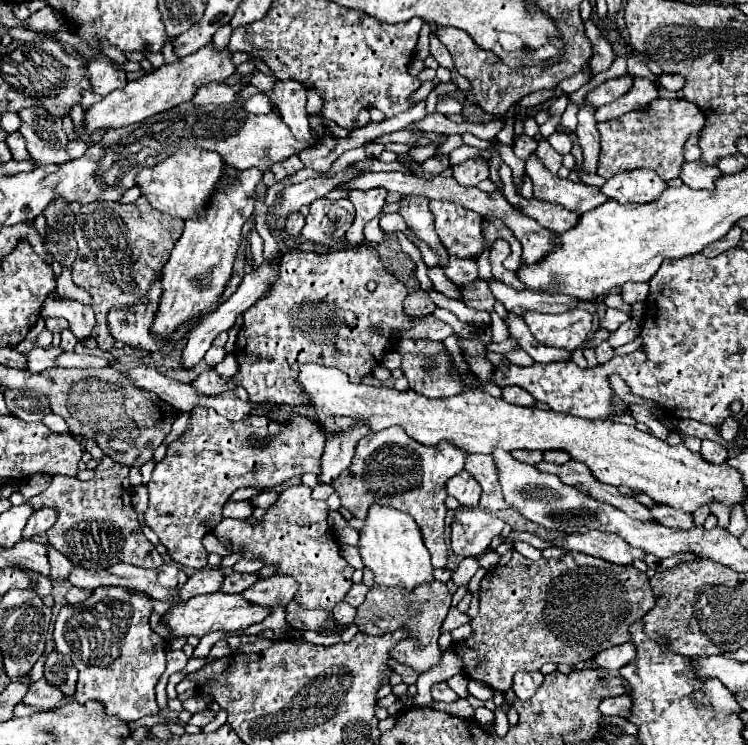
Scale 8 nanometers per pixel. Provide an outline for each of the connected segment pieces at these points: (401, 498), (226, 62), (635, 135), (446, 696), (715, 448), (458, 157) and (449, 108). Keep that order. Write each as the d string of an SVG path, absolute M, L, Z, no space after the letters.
M393 426L383 432L369 432L363 436L355 448L351 466L343 470L343 474L339 474L339 478L335 478L331 484L337 490L341 504L359 520L367 518L371 504L391 506L411 514L423 534L427 550L431 552L433 566L445 568L445 482L463 470L463 458L465 452L449 442L443 442L443 446L423 446L411 440L401 426Z
M207 44L207 48L201 48L195 54L181 58L179 62L163 64L161 68L155 68L153 72L141 76L139 80L127 82L127 86L123 90L113 90L101 102L89 106L83 116L83 128L85 128L87 136L91 138L93 134L97 134L101 130L115 130L115 128L121 128L121 126L127 126L133 122L141 122L149 116L155 116L163 110L169 110L169 108L181 104L181 102L187 102L199 86L213 82L213 80L221 82L227 76L231 76L233 72L235 72L235 66L231 62L231 56L227 52L217 52L211 44Z
M657 98L647 104L645 110L633 110L623 114L621 118L599 122L601 132L601 154L597 174L603 178L611 178L617 172L635 170L635 168L651 168L665 182L677 178L685 164L683 160L683 144L689 136L697 134L703 128L703 112L687 102L687 100L663 100Z
M445 682L433 684L431 692L433 692L433 700L441 700L441 702L455 702L457 700L457 694Z
M703 440L701 456L707 462L711 462L711 464L725 464L728 459L727 448L725 446L719 446L719 444L711 442L711 440Z
M463 144L448 154L451 167L467 159L474 158L475 156L481 156L482 158L485 158L485 160L489 161L491 153L489 152L489 149L480 150L476 147Z
M447 98L447 100L437 103L436 110L437 112L441 112L441 114L445 114L445 116L453 116L453 114L463 112L463 104L457 102L457 100L453 100L453 98Z

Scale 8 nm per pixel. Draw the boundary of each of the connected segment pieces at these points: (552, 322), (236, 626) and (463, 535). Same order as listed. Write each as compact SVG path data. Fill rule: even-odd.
M573 308L563 314L527 312L523 320L539 344L565 350L577 350L587 344L593 330L593 316L583 308Z
M215 592L215 594L203 594L199 598L191 598L189 602L171 606L169 612L161 616L161 624L167 626L167 630L173 638L181 638L181 636L183 638L187 638L187 636L201 638L201 636L205 636L209 632L215 632L215 630L225 630L225 632L243 630L251 624L261 622L269 612L271 612L269 608L255 606L255 604L243 600L243 596L239 596L239 594Z
M481 508L457 510L451 522L451 548L457 556L477 556L489 548L491 538L501 534L505 522Z

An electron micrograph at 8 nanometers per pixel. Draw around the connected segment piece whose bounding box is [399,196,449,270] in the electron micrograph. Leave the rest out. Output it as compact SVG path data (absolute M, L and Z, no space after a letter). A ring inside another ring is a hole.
M407 196L405 204L399 208L401 216L405 218L409 230L423 240L437 256L439 256L439 266L443 270L447 270L447 250L445 246L441 246L441 240L435 234L433 228L433 218L431 218L431 210L429 210L429 200L423 196Z

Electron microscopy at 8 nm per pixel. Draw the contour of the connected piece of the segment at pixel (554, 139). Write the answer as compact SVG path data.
M555 132L555 134L551 134L547 140L551 142L551 146L553 146L559 154L569 154L569 152L571 152L573 142L569 140L567 134L563 134L563 132Z

